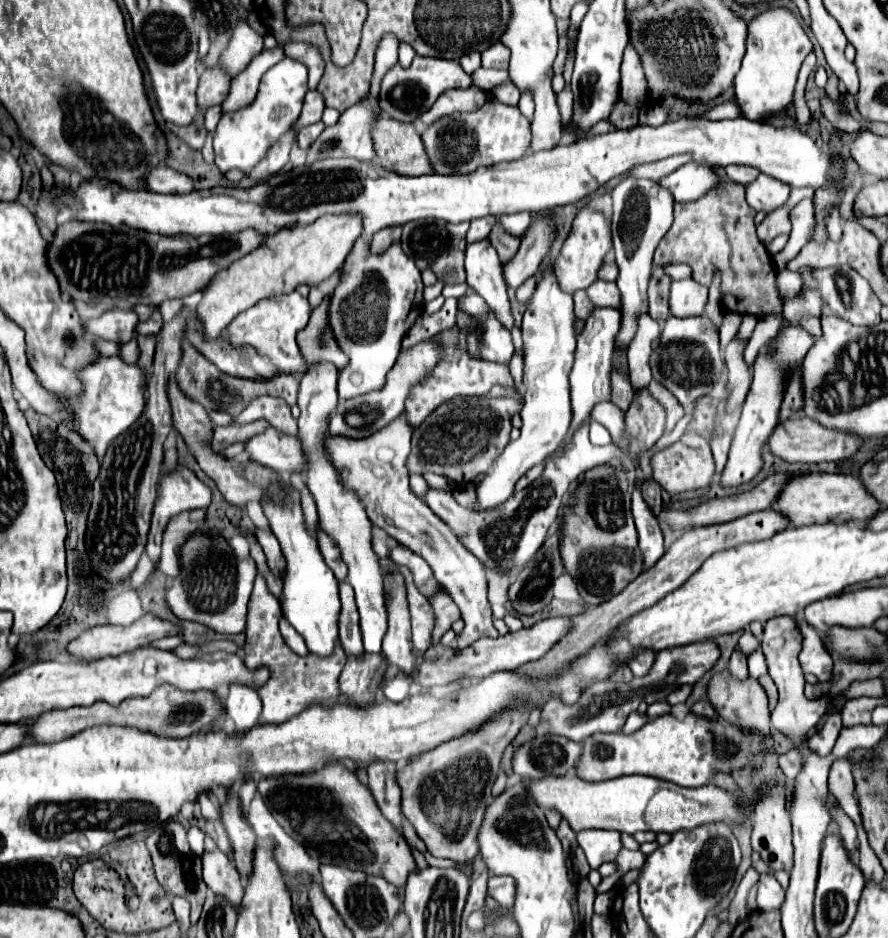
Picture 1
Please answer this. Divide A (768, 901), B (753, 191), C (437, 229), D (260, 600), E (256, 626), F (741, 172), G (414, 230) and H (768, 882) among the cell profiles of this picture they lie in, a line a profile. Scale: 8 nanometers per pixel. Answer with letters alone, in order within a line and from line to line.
A H
B
C G
D E
F

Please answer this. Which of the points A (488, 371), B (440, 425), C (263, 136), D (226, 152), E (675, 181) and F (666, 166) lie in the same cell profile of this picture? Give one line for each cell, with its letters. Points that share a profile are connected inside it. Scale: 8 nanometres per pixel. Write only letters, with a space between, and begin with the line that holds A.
A
B
C D
E
F

